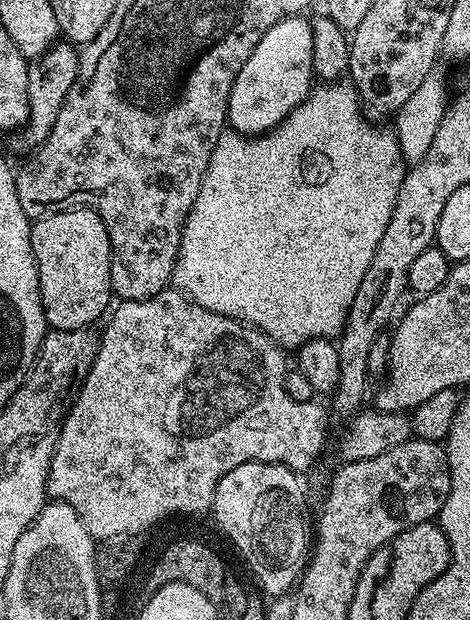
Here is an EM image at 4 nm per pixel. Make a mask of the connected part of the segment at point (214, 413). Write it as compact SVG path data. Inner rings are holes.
M176 288L163 289L147 300L121 302L120 304L114 305L108 318L109 323L106 324L105 331L102 332L101 338L99 334L99 345L96 347L92 362L90 362L87 367L87 373L89 373L89 375L86 376L85 383L82 384L81 391L78 392L77 399L74 400L73 407L70 408L69 415L66 416L65 423L61 426L61 431L58 432L57 438L55 437L53 459L51 460L51 468L47 476L48 497L54 502L66 502L67 504L71 504L71 508L75 508L75 512L79 512L79 520L83 520L87 532L94 540L100 540L107 536L123 536L124 534L144 535L146 533L145 529L147 529L148 526L155 525L160 518L165 518L168 514L201 514L204 510L206 513L213 505L215 488L219 484L219 480L223 480L223 476L227 476L227 472L231 472L231 468L239 468L239 464L247 464L248 462L277 462L280 466L285 466L289 470L304 472L304 470L311 469L313 461L324 452L325 441L329 438L330 415L327 413L327 410L327 415L325 415L324 408L319 404L320 401L314 400L312 402L304 402L303 400L291 400L291 396L285 387L285 375L287 373L287 365L285 366L286 351L278 346L277 343L272 342L270 338L264 334L264 332L258 330L256 326L237 322L233 318L211 312L207 308L200 306L198 302L190 300Z

